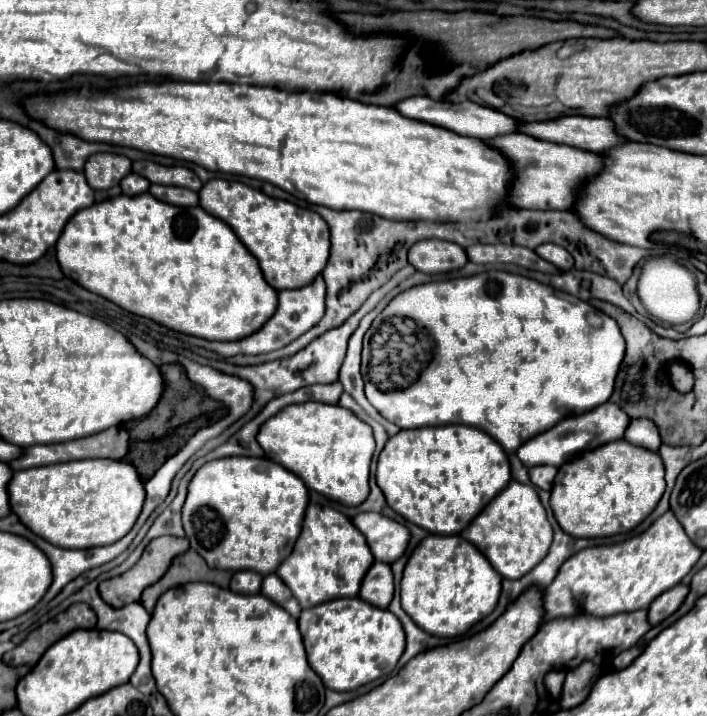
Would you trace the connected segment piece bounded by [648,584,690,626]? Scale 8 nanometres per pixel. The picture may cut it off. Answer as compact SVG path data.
M676 584L672 590L666 590L664 594L660 594L660 598L656 598L656 602L652 602L652 606L648 608L650 624L656 626L658 622L662 622L670 614L674 614L680 608L680 604L684 602L688 590L690 588L686 584Z

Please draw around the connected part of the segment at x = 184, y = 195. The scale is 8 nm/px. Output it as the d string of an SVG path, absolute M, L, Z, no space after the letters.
M152 184L148 190L156 200L172 204L172 206L182 206L182 208L190 208L190 206L198 206L198 194L192 190L184 190L178 186L160 186L160 184Z

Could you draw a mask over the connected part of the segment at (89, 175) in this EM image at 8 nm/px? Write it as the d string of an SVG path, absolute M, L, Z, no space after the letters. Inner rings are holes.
M94 154L86 160L84 176L94 190L108 190L130 174L132 162L120 154Z

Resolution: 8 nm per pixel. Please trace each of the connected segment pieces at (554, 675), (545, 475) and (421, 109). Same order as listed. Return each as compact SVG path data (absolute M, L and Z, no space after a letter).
M554 670L554 672L550 672L550 674L544 676L546 690L548 690L548 694L550 694L554 700L558 700L558 696L560 696L562 682L564 682L564 672L562 672L562 670Z
M532 466L530 468L530 480L534 486L542 488L542 490L550 490L552 488L552 480L556 476L556 466Z
M412 96L412 98L396 102L394 110L404 114L406 118L428 122L432 126L446 128L446 130L456 132L460 136L472 136L472 138L480 138L480 140L488 140L488 138L494 138L494 136L500 136L500 134L510 134L510 132L518 130L518 122L514 118L508 118L506 114L500 114L498 110L474 104L470 100L460 102L460 104L450 104L450 102L436 102L428 96Z

